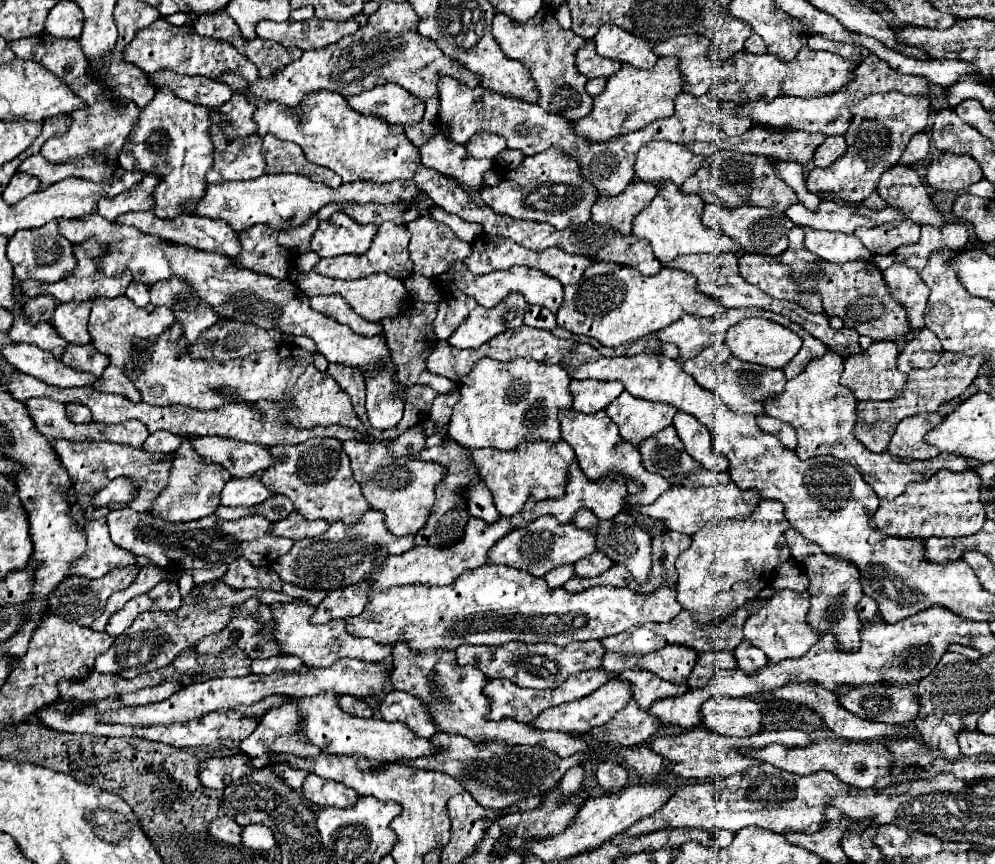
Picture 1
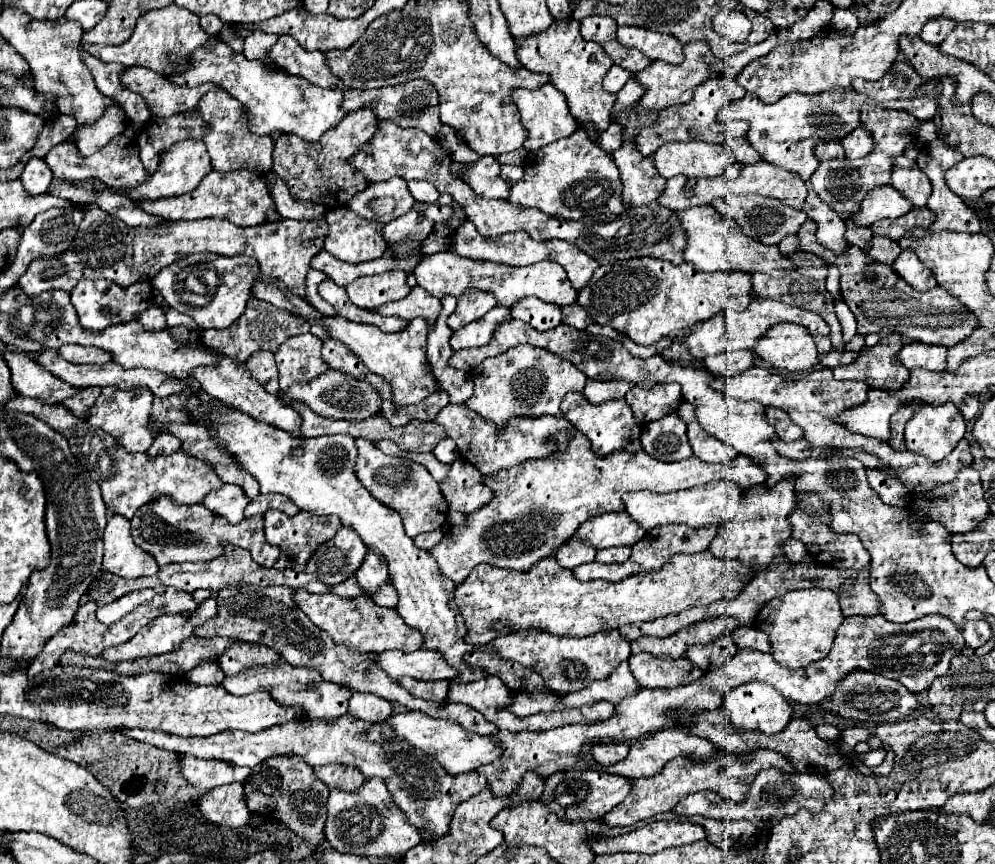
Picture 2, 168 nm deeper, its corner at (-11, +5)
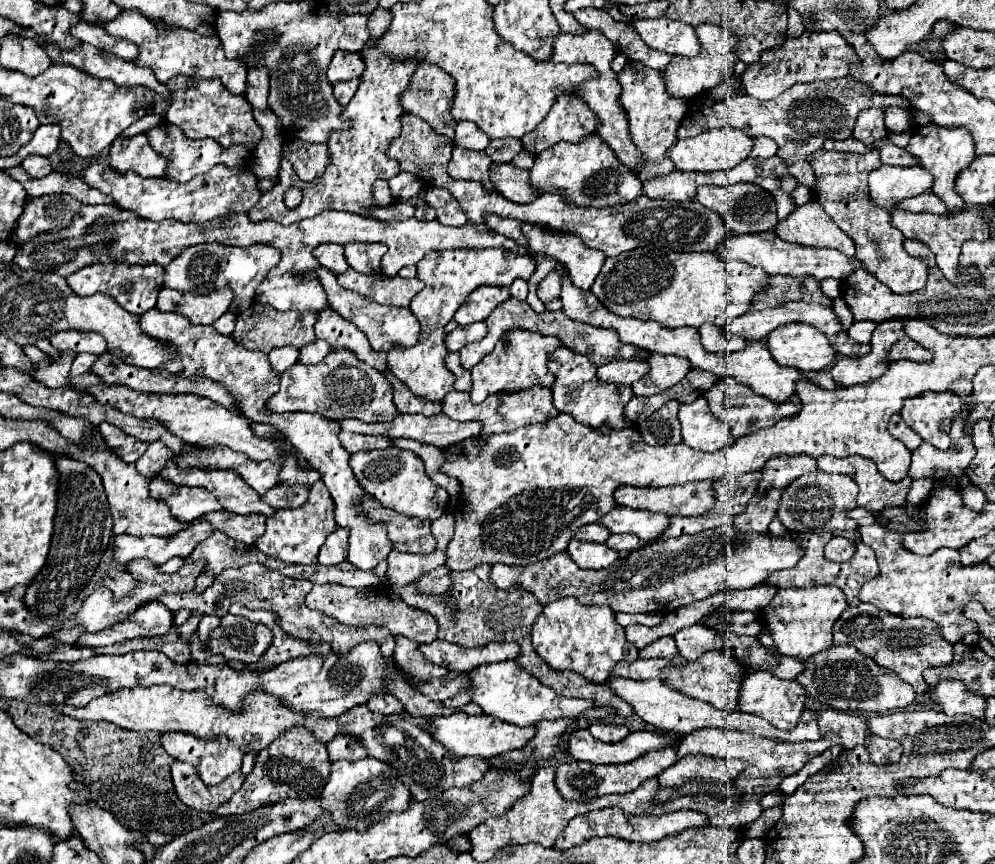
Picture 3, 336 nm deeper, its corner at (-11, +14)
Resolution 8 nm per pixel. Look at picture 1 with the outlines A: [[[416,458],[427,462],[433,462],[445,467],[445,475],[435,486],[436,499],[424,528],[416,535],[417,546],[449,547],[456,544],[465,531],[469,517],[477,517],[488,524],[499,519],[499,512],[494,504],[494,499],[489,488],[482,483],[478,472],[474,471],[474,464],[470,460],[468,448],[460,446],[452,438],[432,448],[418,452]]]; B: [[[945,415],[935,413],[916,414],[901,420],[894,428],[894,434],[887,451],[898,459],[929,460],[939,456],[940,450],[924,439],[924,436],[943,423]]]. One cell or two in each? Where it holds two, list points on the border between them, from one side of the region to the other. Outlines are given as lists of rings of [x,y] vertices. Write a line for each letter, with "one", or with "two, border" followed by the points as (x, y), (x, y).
A: two, border (481, 483), (471, 483), (460, 491), (470, 516)
B: one

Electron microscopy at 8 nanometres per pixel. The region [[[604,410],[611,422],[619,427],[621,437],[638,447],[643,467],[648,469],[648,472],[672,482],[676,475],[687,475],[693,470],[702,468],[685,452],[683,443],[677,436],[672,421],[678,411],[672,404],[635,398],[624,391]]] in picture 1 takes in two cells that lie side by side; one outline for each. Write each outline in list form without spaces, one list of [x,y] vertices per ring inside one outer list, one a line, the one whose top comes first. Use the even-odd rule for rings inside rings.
[[[626,391],[617,396],[604,410],[611,422],[614,422],[619,427],[621,437],[635,447],[638,447],[645,438],[653,436],[659,430],[663,430],[663,428],[672,425],[675,413],[678,412],[677,408],[672,404],[635,398],[635,396],[631,396]]]
[[[674,425],[645,438],[638,449],[643,467],[648,469],[648,472],[662,476],[668,482],[672,482],[676,475],[687,475],[702,468],[685,452]]]

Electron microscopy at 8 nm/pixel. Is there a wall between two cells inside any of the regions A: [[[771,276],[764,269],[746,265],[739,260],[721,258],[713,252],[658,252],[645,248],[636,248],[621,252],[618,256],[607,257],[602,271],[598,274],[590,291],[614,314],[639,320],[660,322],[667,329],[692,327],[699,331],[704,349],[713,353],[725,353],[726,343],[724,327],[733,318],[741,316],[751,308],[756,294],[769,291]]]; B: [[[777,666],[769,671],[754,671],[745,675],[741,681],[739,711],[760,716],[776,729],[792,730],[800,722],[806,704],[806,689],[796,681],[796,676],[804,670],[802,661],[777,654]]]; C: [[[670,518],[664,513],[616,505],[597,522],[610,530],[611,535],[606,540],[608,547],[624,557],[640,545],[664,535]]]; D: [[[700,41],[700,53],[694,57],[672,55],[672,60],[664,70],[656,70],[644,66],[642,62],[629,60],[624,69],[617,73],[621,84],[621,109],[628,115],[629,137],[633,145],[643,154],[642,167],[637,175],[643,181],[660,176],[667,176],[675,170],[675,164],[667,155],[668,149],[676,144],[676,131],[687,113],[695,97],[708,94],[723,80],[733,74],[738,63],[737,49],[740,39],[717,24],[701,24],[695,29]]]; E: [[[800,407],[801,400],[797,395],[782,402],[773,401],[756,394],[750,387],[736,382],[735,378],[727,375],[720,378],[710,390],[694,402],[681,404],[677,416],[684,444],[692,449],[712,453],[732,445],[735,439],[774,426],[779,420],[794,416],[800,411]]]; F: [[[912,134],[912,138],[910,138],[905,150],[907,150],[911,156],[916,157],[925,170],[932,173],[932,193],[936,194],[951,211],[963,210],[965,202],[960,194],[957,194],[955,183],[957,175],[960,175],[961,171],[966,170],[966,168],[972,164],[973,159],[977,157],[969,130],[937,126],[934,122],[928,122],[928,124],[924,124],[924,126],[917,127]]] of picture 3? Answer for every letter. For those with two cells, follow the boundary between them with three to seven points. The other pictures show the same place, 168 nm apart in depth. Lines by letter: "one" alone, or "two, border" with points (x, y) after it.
A: two, border (697, 329), (707, 321), (718, 325), (722, 329)
B: two, border (769, 671), (782, 679), (794, 679)
C: two, border (611, 533), (634, 533), (644, 543)
D: two, border (663, 70), (666, 90), (672, 96), (689, 102)
E: two, border (703, 396), (709, 409), (725, 424), (734, 439)
F: one

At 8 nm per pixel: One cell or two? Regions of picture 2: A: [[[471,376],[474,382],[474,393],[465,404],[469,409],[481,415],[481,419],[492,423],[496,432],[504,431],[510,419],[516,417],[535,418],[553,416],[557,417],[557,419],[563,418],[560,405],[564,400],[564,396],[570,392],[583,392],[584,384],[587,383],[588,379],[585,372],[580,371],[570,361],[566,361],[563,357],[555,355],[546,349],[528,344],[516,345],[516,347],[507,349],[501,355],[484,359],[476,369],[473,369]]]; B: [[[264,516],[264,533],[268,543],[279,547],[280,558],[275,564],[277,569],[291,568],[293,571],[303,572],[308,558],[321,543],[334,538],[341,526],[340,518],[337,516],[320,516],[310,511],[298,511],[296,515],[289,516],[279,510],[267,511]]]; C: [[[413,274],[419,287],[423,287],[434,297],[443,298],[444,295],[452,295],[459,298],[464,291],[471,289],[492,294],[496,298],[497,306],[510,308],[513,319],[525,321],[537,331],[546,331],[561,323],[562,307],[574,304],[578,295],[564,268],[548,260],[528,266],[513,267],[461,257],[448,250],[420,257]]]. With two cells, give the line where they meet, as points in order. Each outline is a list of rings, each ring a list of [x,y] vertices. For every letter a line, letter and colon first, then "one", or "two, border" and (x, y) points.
A: one
B: one
C: two, border (561, 307), (554, 302), (550, 303), (530, 295), (521, 298), (510, 308)

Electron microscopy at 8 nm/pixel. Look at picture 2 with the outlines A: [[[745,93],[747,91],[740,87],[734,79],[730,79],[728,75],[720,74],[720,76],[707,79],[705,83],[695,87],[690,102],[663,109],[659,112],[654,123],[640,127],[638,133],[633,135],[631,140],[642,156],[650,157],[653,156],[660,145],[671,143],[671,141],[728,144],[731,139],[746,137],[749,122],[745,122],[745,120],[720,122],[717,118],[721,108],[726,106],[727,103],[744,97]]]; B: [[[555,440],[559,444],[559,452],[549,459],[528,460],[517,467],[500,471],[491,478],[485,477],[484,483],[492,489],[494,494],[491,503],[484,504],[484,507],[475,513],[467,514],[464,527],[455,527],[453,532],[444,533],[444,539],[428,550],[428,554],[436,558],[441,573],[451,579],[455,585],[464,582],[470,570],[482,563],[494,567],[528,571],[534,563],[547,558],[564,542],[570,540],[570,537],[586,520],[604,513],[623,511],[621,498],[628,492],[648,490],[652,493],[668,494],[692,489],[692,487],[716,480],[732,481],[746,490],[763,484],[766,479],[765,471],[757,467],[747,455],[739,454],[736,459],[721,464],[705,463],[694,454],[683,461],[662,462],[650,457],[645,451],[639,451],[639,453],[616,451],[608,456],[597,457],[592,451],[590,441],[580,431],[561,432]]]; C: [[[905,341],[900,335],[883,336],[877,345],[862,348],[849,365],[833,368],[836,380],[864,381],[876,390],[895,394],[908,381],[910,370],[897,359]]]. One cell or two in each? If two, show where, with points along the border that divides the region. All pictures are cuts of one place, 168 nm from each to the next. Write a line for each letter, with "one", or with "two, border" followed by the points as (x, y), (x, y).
A: one
B: one
C: one

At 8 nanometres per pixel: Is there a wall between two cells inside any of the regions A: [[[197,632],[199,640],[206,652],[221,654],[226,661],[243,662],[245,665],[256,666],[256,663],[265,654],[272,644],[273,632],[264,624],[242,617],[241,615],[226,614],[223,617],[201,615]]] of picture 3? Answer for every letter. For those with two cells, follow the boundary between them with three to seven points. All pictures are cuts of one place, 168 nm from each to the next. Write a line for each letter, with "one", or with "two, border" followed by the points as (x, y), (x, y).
A: two, border (221, 617), (219, 624), (207, 636), (205, 645), (209, 650)

